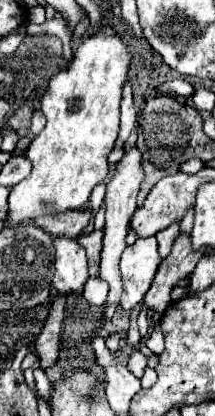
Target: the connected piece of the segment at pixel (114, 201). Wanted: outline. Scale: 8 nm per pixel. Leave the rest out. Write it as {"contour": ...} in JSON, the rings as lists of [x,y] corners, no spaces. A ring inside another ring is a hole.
{"contour":[[[132,145],[130,151],[124,153],[124,157],[118,163],[118,171],[116,175],[108,181],[108,189],[106,189],[106,225],[104,225],[104,237],[102,237],[102,251],[100,251],[100,271],[98,271],[98,279],[106,281],[110,285],[110,293],[106,303],[102,305],[104,309],[108,309],[110,305],[120,305],[120,297],[122,297],[122,277],[120,277],[120,257],[126,249],[126,235],[130,231],[130,221],[132,221],[132,213],[136,211],[136,195],[140,189],[140,183],[144,179],[142,167],[140,167],[140,151]]]}

